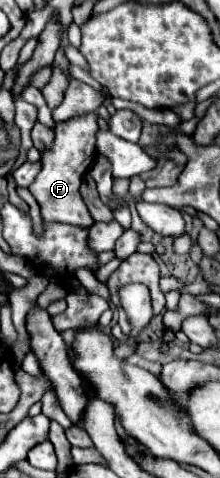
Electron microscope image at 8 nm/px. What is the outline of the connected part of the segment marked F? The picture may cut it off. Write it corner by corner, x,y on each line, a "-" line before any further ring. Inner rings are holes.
85,112
81,116
73,116
65,122
59,122
55,126
55,142
51,148
41,152
42,169
37,180
29,186
33,196
37,198
41,206
41,216
45,220
57,220
65,224
77,224
77,226
91,226
91,217
87,206
81,197
80,187
89,166
95,162
95,148
97,148
97,112

